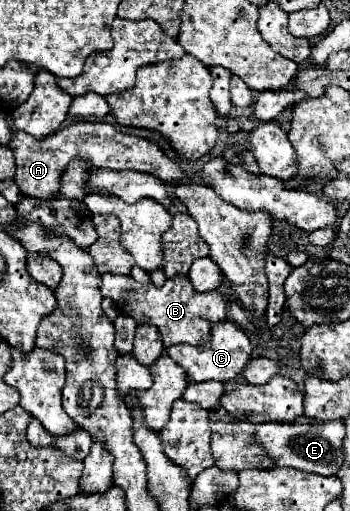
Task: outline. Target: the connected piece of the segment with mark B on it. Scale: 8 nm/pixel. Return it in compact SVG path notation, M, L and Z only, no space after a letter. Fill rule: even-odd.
M104 274L100 290L102 290L102 296L118 304L122 314L132 316L136 322L148 322L148 324L158 326L164 346L182 344L182 342L198 346L200 342L206 342L210 334L210 324L222 320L222 316L226 316L228 312L226 302L220 292L198 294L192 288L190 278L184 274L178 274L176 278L168 278L162 288L156 288L154 284L140 284L132 276ZM202 316L208 316L208 320Z

